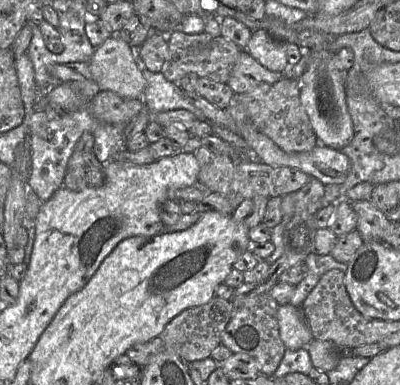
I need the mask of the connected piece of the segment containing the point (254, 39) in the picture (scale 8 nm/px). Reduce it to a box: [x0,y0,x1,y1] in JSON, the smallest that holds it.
[244,31,289,72]

